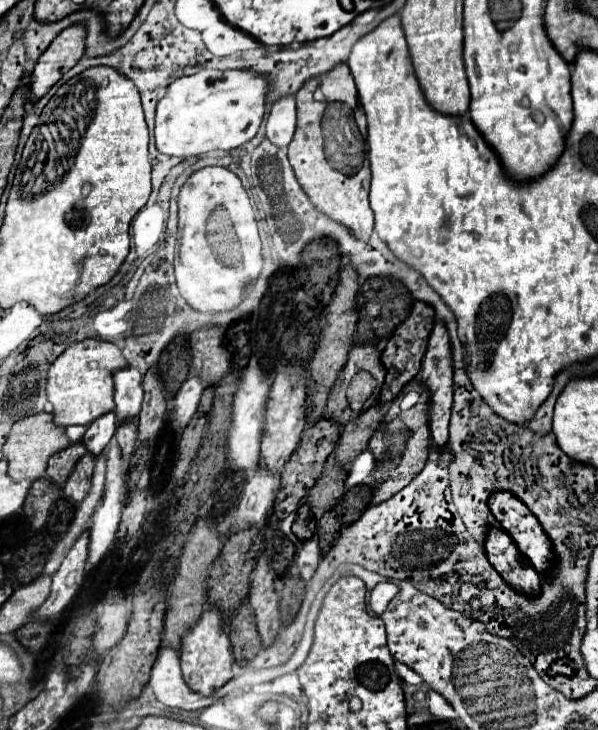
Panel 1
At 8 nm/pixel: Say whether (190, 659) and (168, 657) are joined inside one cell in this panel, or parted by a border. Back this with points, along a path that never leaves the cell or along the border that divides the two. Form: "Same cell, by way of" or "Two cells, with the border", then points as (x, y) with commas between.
Two cells, with the border (180, 651), (183, 680), (185, 680), (187, 686), (193, 692), (209, 697), (227, 684)

